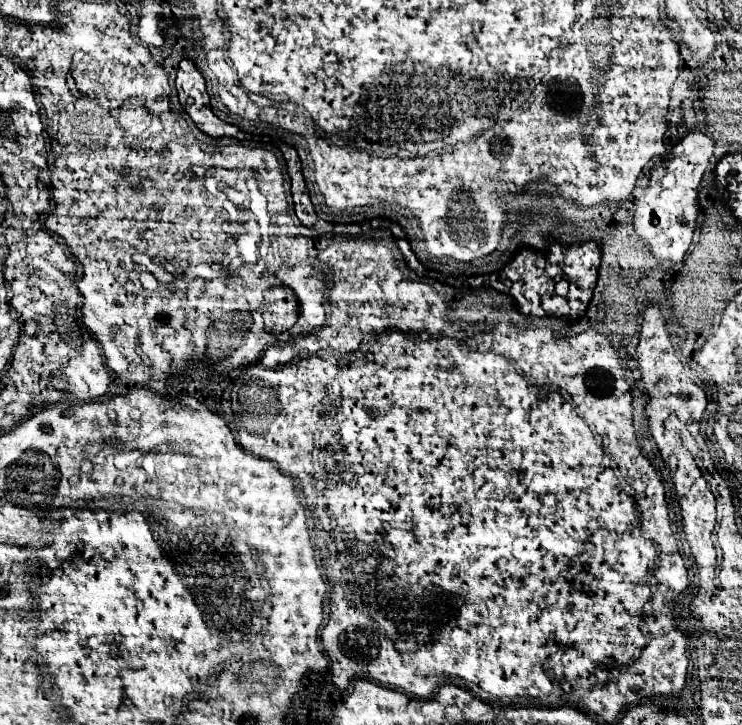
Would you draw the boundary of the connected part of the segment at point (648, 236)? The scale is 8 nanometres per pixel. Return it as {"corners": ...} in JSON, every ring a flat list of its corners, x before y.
{"corners":[[699,128,689,130,673,148,673,156,651,172,651,184,639,196,635,206,633,226,635,232,645,238,653,250,653,256,665,266,683,262,685,252,693,240,695,220,697,220,697,194,709,160,713,156,713,140]]}

